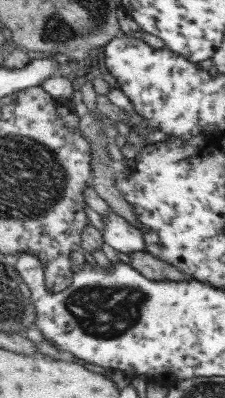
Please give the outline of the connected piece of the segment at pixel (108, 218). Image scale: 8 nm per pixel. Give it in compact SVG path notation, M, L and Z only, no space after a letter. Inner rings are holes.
M108 210L105 216L101 216L103 228L101 236L103 242L113 250L120 251L125 255L146 251L143 242L143 232L137 227L130 225L123 217Z

